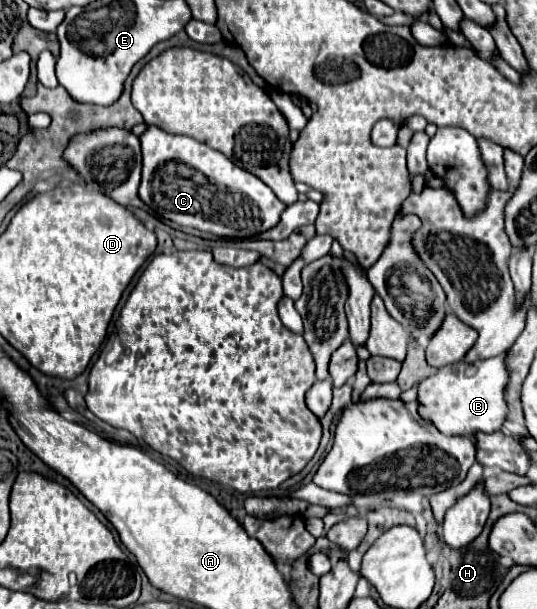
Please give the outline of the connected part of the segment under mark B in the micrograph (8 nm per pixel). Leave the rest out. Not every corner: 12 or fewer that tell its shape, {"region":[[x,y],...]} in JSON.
{"region":[[505,355],[419,383],[443,435],[495,433],[507,417]]}

